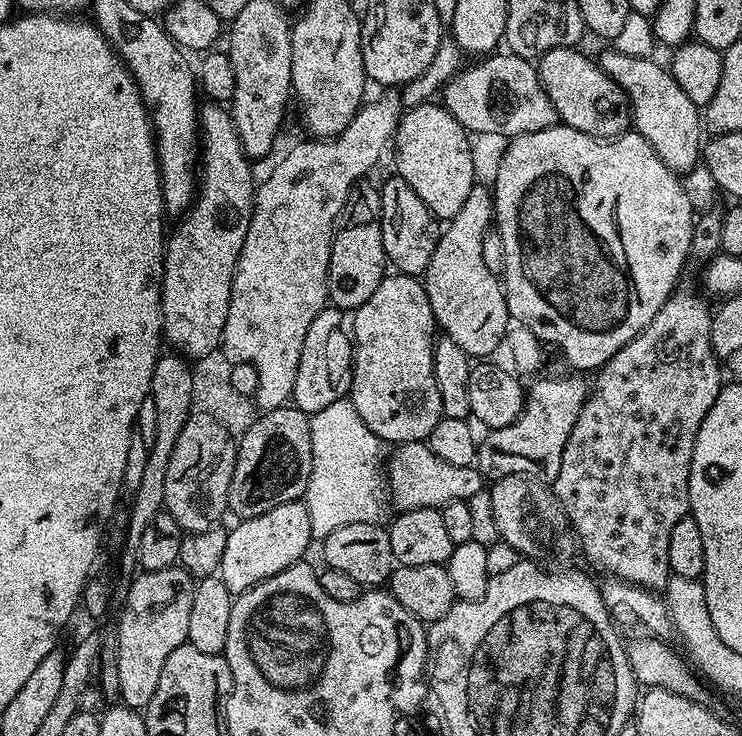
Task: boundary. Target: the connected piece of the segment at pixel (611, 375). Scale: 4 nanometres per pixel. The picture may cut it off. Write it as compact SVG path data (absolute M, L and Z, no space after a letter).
M677 287L676 291L668 297L668 301L654 314L654 318L646 327L635 336L626 346L614 354L595 373L596 381L590 384L590 391L586 402L582 406L582 414L578 414L578 422L574 422L574 430L570 430L570 438L566 438L566 450L562 450L562 466L558 478L553 480L550 487L564 507L568 515L568 523L578 541L579 551L596 568L608 572L609 577L625 580L627 584L636 584L639 588L646 588L649 592L659 593L668 585L670 575L670 534L677 522L689 515L688 507L688 479L690 478L690 462L694 454L694 446L698 438L698 430L702 426L702 418L710 414L710 406L718 398L722 387L720 380L721 361L714 354L710 342L710 326L712 325L713 309L703 300L705 297L692 288Z

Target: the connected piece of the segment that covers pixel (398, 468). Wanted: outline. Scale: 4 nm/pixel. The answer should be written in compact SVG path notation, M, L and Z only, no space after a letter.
M423 441L399 445L388 458L388 494L397 511L441 508L452 500L470 499L485 487L485 479L475 465L453 466L438 458Z

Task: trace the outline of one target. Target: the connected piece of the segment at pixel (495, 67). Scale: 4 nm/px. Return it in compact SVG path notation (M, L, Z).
M488 54L483 57L481 64L476 64L473 68L465 67L453 76L442 89L442 106L453 116L459 124L464 127L464 131L469 134L481 132L484 136L504 136L511 138L530 134L538 130L553 128L558 123L558 117L546 90L540 81L540 73L537 65L531 60L521 56L511 54Z

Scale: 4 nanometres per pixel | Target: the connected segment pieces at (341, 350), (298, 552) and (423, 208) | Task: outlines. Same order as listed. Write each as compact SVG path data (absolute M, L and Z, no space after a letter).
M326 306L310 322L302 358L298 362L298 378L294 378L291 403L309 414L326 410L333 402L345 399L352 390L352 357L354 341L346 316L341 309Z
M303 499L282 502L282 506L274 506L274 510L266 510L266 514L258 514L249 520L240 520L237 525L236 529L233 527L231 531L229 531L228 537L226 538L226 550L222 553L222 566L220 567L220 571L218 573L221 582L226 586L226 590L230 590L234 594L250 590L254 586L258 586L258 582L266 582L266 578L274 578L274 574L282 574L282 570L286 570L290 566L301 563L301 561L307 557L304 555L307 554L308 547L314 543L314 537L312 535L312 531L310 530L310 514L306 510Z
M392 174L385 184L379 185L379 190L382 246L389 265L399 275L423 277L440 241L441 221L437 220L436 215L428 209L426 202L422 202L422 198L418 198L418 194L410 190L410 186L400 175Z

